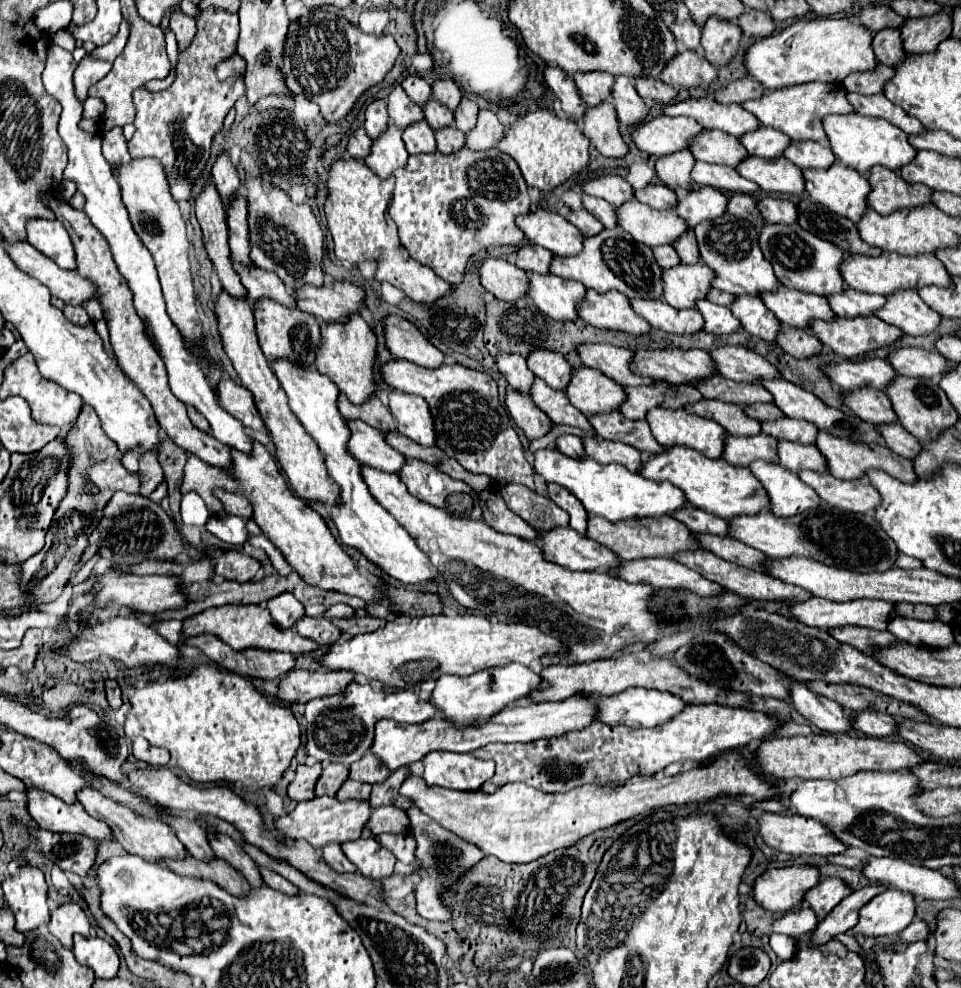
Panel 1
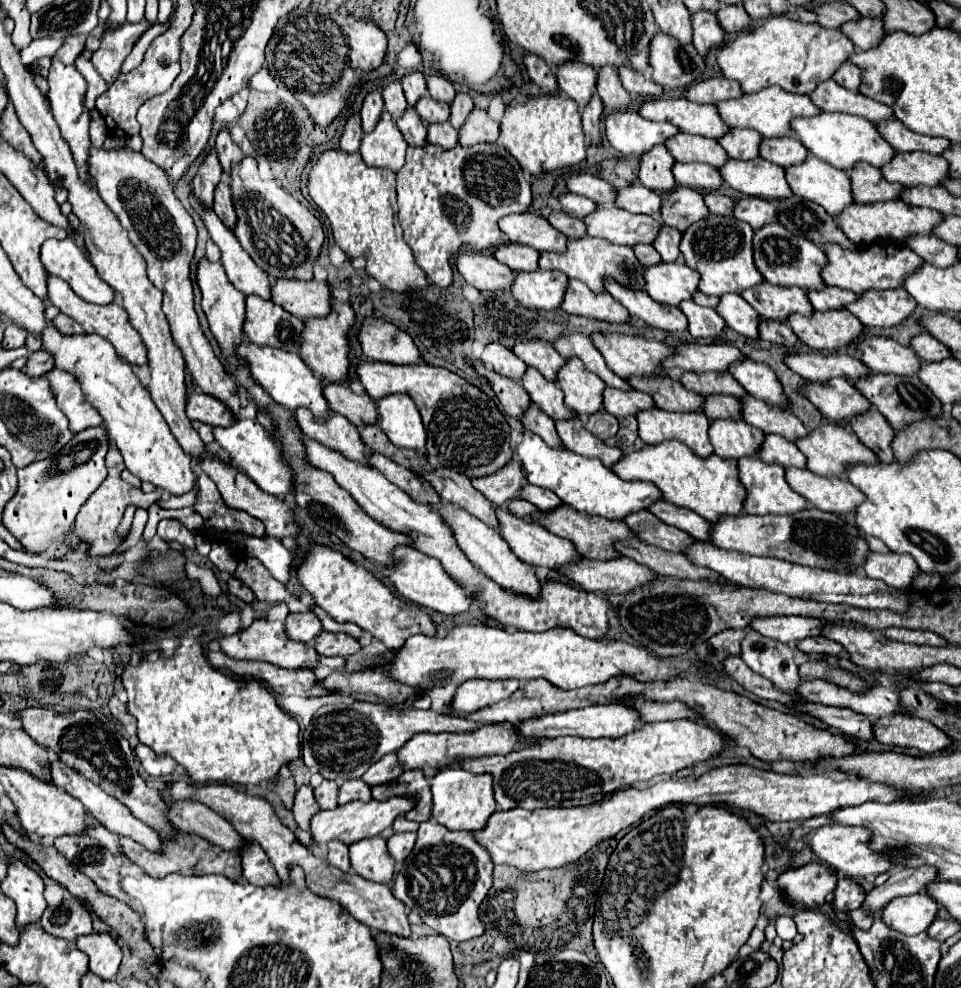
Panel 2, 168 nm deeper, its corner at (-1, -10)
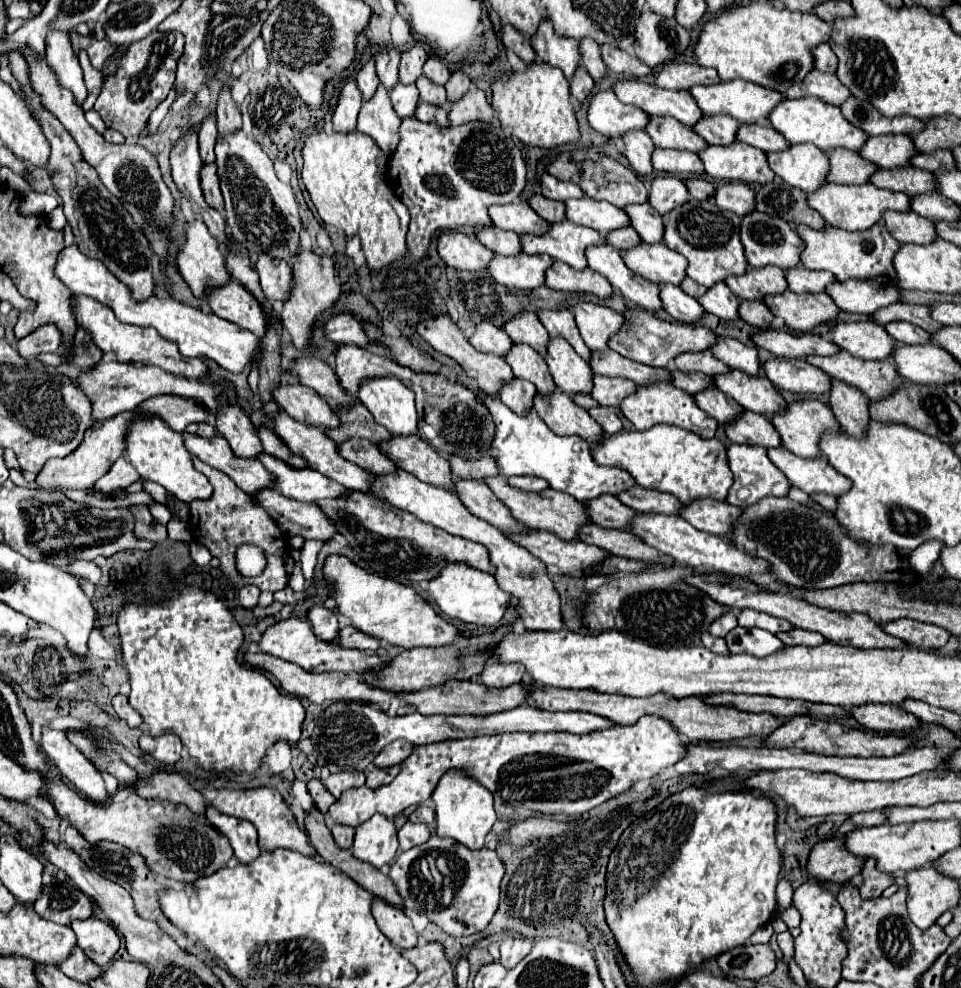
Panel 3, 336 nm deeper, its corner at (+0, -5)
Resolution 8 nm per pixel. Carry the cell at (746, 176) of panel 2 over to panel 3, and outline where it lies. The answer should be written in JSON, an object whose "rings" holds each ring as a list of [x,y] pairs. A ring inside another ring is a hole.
{"rings":[[[733,142],[731,146],[707,146],[699,152],[699,158],[705,172],[717,180],[769,184],[775,176],[769,170],[765,152],[743,142]]]}

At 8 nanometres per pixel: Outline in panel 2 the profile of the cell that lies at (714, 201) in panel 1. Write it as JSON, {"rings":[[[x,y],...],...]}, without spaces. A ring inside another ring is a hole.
{"rings":[[[676,187],[662,203],[662,221],[664,225],[684,233],[692,223],[706,219],[708,207],[700,191],[690,187]]]}

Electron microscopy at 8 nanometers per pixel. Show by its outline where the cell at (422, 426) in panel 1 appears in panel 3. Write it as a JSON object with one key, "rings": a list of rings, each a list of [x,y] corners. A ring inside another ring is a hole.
{"rings":[[[395,378],[363,380],[357,398],[373,418],[395,436],[417,434],[417,412],[413,392]]]}

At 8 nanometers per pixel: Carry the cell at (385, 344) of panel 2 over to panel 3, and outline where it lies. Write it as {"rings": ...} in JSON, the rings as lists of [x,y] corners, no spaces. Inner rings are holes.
{"rings":[[[337,314],[331,316],[327,322],[323,322],[323,334],[327,340],[335,344],[355,344],[355,346],[369,346],[367,336],[363,334],[363,328],[359,320],[351,314]]]}

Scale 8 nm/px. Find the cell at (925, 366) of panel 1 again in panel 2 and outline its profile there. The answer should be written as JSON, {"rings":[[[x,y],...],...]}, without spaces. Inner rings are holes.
{"rings":[[[870,337],[858,343],[862,361],[874,373],[888,375],[914,375],[920,369],[922,359],[910,349],[886,337]]]}

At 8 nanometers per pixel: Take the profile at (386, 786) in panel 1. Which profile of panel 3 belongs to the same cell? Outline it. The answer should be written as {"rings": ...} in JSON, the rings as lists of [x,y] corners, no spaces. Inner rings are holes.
{"rings":[[[371,766],[371,768],[365,772],[365,776],[367,776],[367,786],[369,786],[369,788],[383,786],[385,782],[391,782],[397,774],[399,774],[399,766],[391,766],[391,768],[375,768],[375,766]]]}

